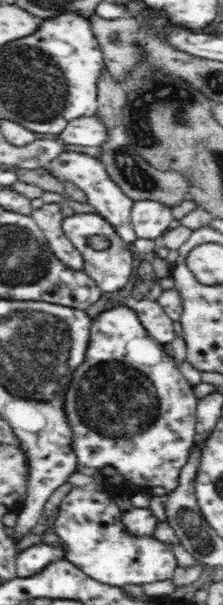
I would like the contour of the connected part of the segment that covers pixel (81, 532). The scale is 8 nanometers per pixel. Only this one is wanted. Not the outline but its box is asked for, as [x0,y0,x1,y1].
[53,303,199,587]

